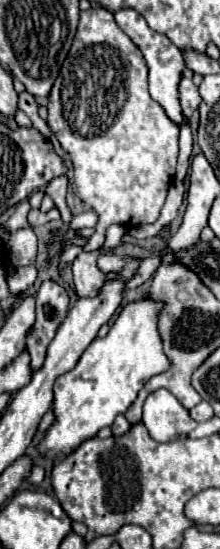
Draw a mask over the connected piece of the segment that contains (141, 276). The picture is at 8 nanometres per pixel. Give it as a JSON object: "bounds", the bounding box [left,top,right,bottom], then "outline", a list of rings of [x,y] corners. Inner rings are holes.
{"bounds":[125,257,161,289],"outline":[[[161,257],[143,259],[141,265],[139,265],[139,269],[135,271],[135,275],[133,275],[129,281],[125,281],[125,289],[135,289],[135,287],[139,287],[141,283],[145,283],[145,281],[157,271],[159,263],[161,263]]]}

